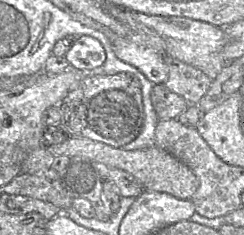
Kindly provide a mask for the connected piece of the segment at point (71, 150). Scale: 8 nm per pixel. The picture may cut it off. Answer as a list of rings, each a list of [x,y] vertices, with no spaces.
[[[72,137],[47,149],[53,156],[82,156],[99,163],[103,168],[122,169],[137,178],[145,189],[168,193],[179,199],[191,200],[199,185],[197,177],[187,165],[156,145],[126,151],[89,138]]]

